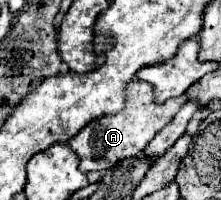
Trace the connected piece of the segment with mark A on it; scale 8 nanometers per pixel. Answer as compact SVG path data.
M136 78L128 84L126 98L128 102L122 112L112 116L100 116L100 120L86 124L72 140L68 140L70 148L80 156L80 170L84 174L92 170L108 170L122 158L140 156L152 140L152 136L156 136L156 132L160 132L160 128L164 128L174 118L174 114L186 104L184 96L158 104L154 100L154 88Z

